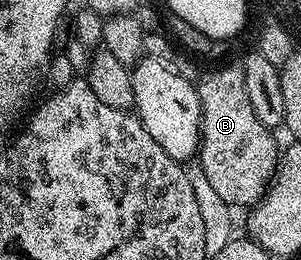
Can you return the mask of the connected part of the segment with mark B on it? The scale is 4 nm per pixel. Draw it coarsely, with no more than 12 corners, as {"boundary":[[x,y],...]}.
{"boundary":[[239,65],[196,84],[199,160],[233,209],[277,174],[274,132]]}

